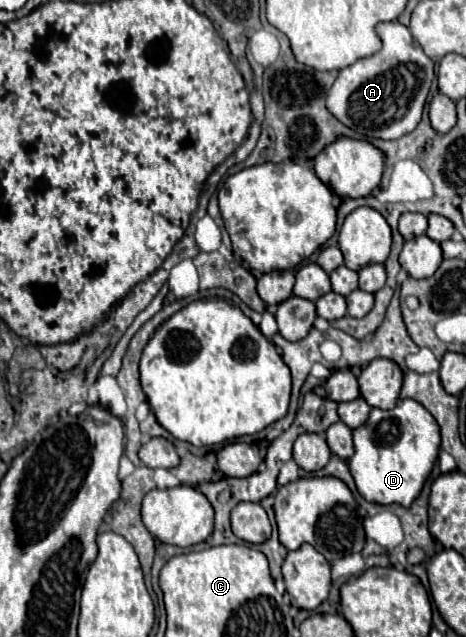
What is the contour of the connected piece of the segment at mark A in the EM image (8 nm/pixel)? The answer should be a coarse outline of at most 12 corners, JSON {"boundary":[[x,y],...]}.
{"boundary":[[399,21],[339,71],[327,109],[367,139],[419,125],[435,69]]}

